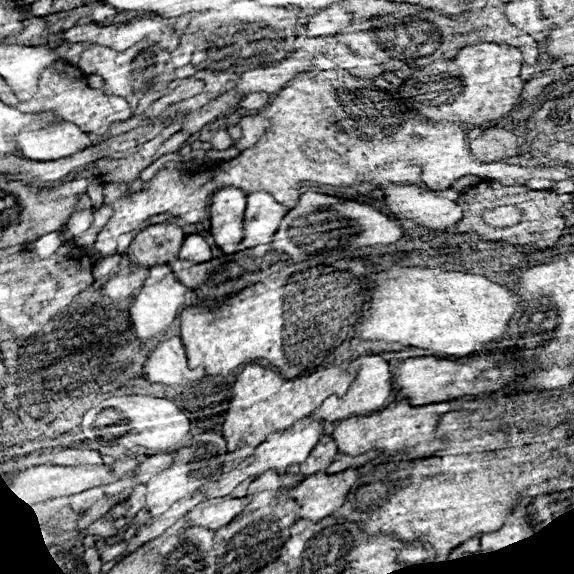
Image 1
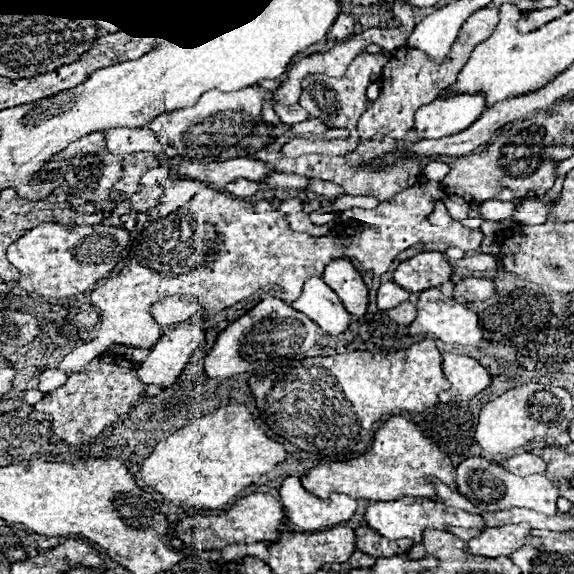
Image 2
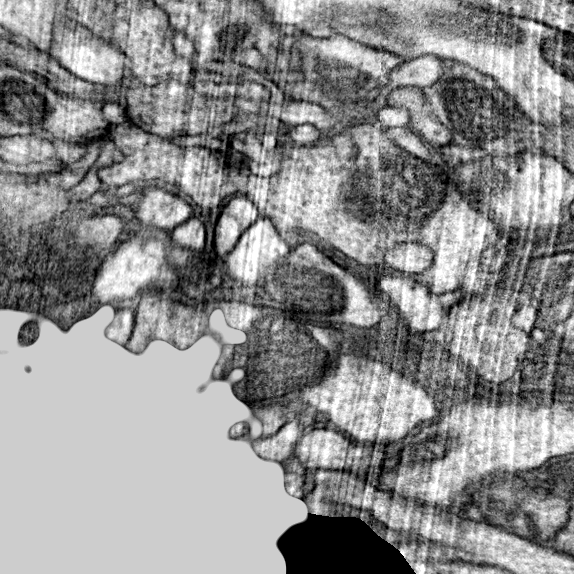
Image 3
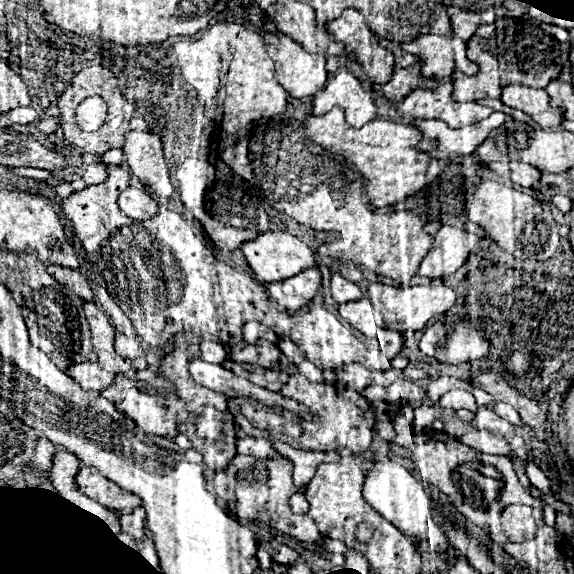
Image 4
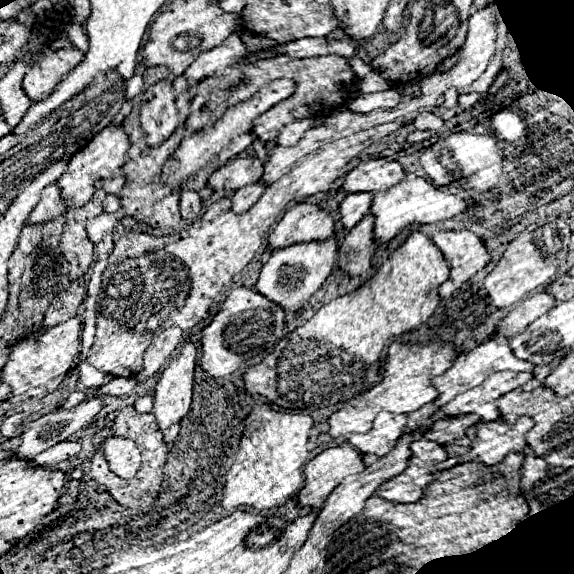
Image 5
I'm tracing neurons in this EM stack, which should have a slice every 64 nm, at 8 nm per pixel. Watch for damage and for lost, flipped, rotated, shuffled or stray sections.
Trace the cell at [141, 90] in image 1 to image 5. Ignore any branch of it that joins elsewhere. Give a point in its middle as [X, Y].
[191, 24]

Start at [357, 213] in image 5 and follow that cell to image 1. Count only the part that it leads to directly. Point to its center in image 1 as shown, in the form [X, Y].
[193, 248]

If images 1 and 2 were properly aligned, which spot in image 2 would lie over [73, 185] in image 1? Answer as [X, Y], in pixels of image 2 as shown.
[445, 168]

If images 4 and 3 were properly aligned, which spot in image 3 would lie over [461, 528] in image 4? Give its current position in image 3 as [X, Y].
[26, 60]

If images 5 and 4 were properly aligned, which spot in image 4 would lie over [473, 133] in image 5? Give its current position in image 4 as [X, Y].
[480, 365]

